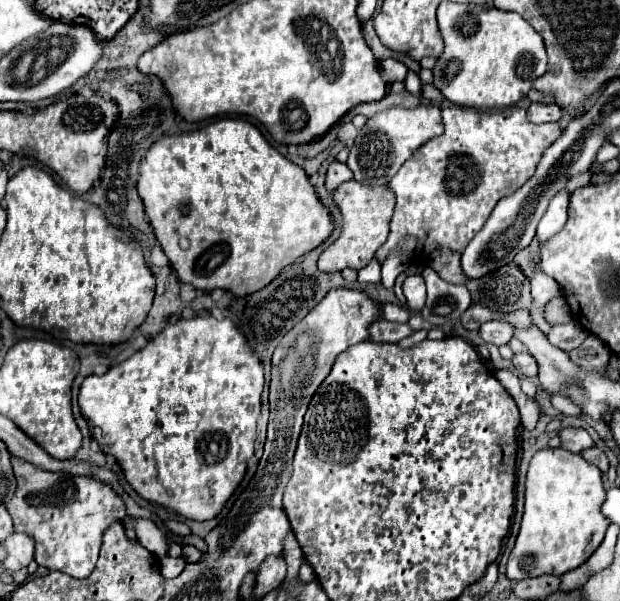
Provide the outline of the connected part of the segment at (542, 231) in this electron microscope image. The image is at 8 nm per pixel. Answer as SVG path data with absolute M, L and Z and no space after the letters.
M562 189L560 193L556 193L544 213L544 217L538 223L538 233L536 237L540 239L540 243L544 243L548 237L552 237L558 229L562 229L562 225L566 223L566 209L568 209L568 199L570 193L568 189Z

